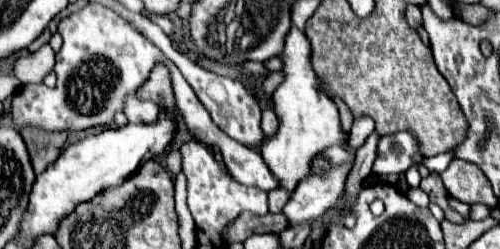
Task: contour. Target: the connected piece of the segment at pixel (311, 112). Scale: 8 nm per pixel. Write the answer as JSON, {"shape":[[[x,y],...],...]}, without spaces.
{"shape":[[[292,26],[286,36],[282,60],[284,60],[282,70],[286,74],[286,80],[272,94],[274,110],[280,118],[280,128],[272,138],[264,142],[260,154],[268,164],[272,176],[278,180],[280,188],[292,194],[296,186],[304,178],[308,178],[310,160],[314,154],[330,146],[342,146],[344,150],[350,150],[350,132],[342,130],[336,102],[322,92],[318,92],[316,72],[310,66],[310,42],[296,26]]]}

